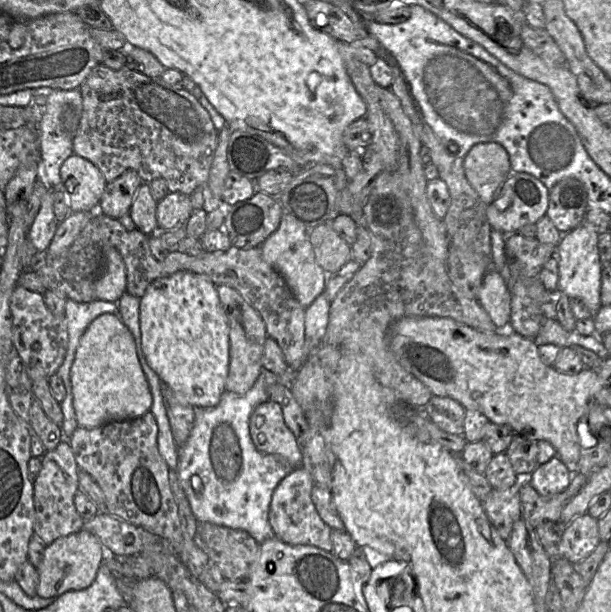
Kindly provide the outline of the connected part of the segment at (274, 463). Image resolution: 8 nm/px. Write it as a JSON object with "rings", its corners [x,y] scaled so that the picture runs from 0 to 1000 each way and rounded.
{"rings":[[[205,477],[191,493],[193,515],[201,528],[214,541],[223,564],[223,577],[237,611],[249,645],[245,672],[254,680],[259,694],[257,725],[265,748],[280,770],[288,770],[290,784],[309,819],[314,838],[324,853],[345,853],[355,858],[380,864],[398,866],[408,871],[424,889],[452,877],[439,850],[442,822],[450,797],[473,775],[478,765],[457,747],[445,742],[434,742],[421,735],[408,704],[409,680],[416,668],[442,650],[437,642],[437,631],[448,624],[475,631],[484,616],[484,606],[470,598],[462,613],[452,613],[444,606],[427,606],[419,624],[401,644],[386,644],[368,639],[358,658],[345,667],[319,667],[319,686],[314,703],[304,722],[290,732],[278,696],[278,688],[268,663],[264,642],[264,619],[242,596],[234,572],[229,541],[229,487]]]}

